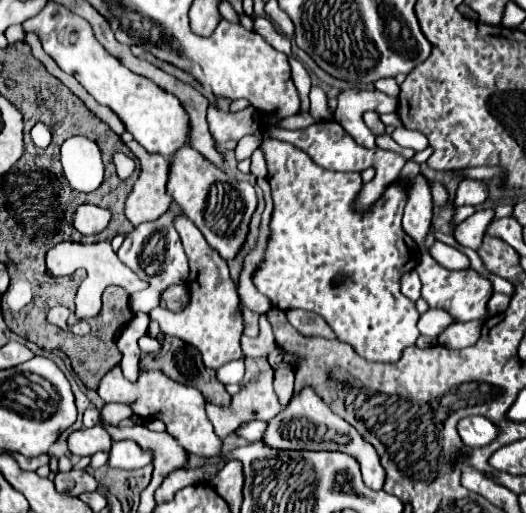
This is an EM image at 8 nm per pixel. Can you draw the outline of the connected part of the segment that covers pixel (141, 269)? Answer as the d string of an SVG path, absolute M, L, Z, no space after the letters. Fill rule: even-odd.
M174 205L170 207L168 213L164 213L160 219L156 221L150 221L150 223L142 223L138 227L134 227L132 233L126 235L120 251L118 251L118 257L120 261L130 267L142 281L148 283L148 289L144 291L138 291L134 295L130 295L130 307L132 311L144 311L148 313L150 309L154 309L160 301L160 295L174 283L186 283L188 279L188 259L186 259L186 253L182 249L182 241L176 233L176 229L172 227L172 219L176 215L180 215L182 211Z

